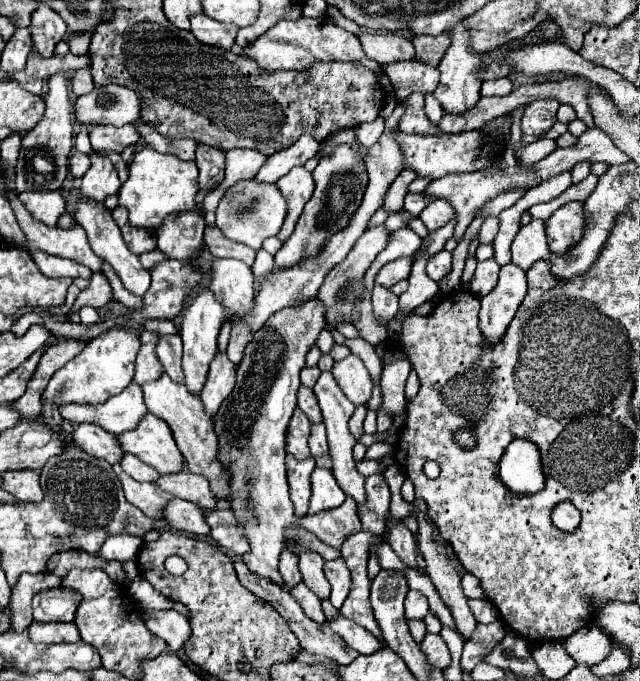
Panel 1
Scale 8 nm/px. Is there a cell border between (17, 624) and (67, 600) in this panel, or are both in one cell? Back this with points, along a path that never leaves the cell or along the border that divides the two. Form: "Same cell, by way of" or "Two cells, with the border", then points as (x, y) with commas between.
Two cells, with the border (35, 621), (32, 610), (32, 600), (34, 599), (34, 596), (38, 594), (38, 592), (43, 592), (44, 590), (57, 588), (62, 585)

